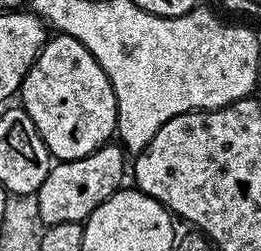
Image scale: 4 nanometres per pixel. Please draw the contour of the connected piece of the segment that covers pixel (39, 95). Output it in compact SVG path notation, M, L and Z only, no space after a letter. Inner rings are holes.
M55 34L48 39L25 74L22 96L21 107L33 118L33 126L37 126L56 161L85 158L116 135L119 115L113 86L105 70L77 38Z

